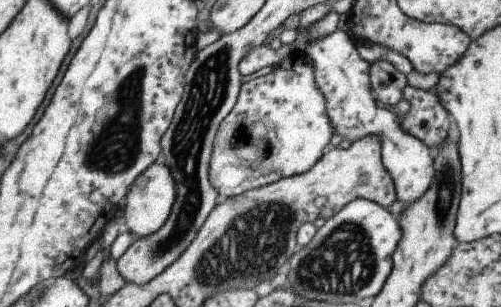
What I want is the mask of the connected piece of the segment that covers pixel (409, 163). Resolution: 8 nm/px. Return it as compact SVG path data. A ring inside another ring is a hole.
M336 30L320 40L309 42L304 54L313 61L314 83L326 100L326 115L330 117L332 133L341 135L344 144L365 136L378 137L382 164L396 193L394 203L387 211L397 216L399 205L405 207L415 201L431 183L434 171L430 150L422 141L402 130L395 113L377 107L370 91L368 63L359 58L355 43L347 39L345 32Z

